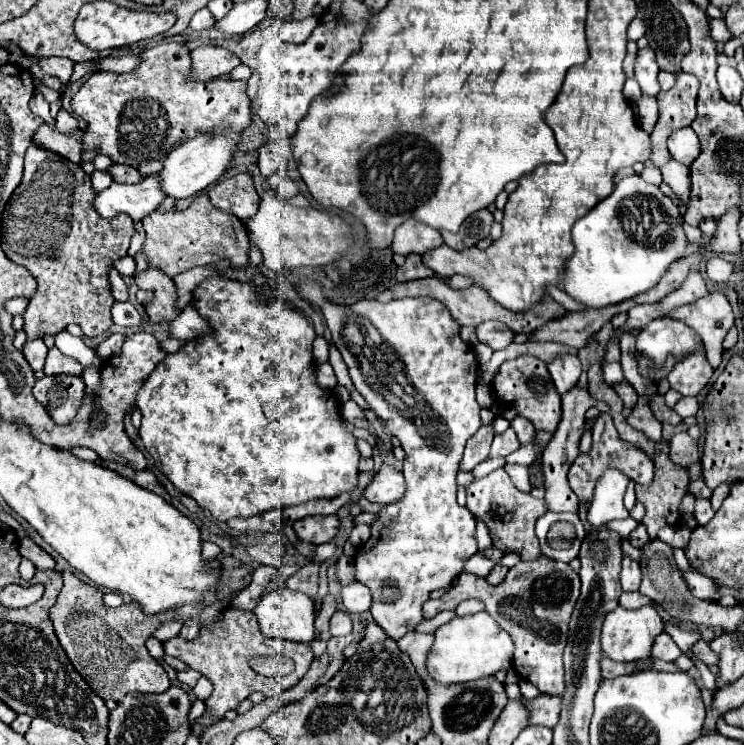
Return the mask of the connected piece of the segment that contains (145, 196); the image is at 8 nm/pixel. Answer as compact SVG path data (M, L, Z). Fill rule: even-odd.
M152 175L136 185L112 183L108 189L96 195L94 209L102 219L114 219L116 215L124 213L136 223L156 211L162 199L164 195L158 191L158 183L154 183Z

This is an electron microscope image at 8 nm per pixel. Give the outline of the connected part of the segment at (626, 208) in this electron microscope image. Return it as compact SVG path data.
M638 175L622 177L612 195L602 199L572 227L574 255L564 265L560 289L584 307L606 307L652 289L668 265L686 249L682 215L674 201Z

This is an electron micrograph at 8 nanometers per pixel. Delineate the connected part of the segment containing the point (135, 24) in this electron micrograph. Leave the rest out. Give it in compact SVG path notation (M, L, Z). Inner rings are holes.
M94 1L86 3L78 19L74 21L74 31L80 43L84 43L90 49L114 49L136 43L143 39L148 39L166 31L166 27L172 27L176 21L176 15L166 11L166 13L148 13L148 11L134 11L108 3L108 1ZM158 27L158 33L156 33Z

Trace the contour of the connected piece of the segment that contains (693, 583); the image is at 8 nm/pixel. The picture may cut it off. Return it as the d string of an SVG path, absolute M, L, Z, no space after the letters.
M682 571L682 577L690 589L690 593L698 599L710 599L716 591L716 583L712 583L712 579L702 577L700 573L694 571Z

